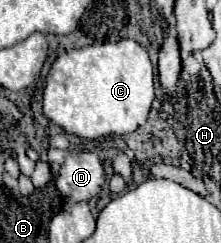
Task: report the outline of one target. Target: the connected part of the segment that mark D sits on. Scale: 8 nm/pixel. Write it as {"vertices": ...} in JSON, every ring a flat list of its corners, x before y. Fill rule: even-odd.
{"vertices":[[92,151,70,153,60,167,56,189,66,203,80,203,100,195,104,185,102,159]]}

